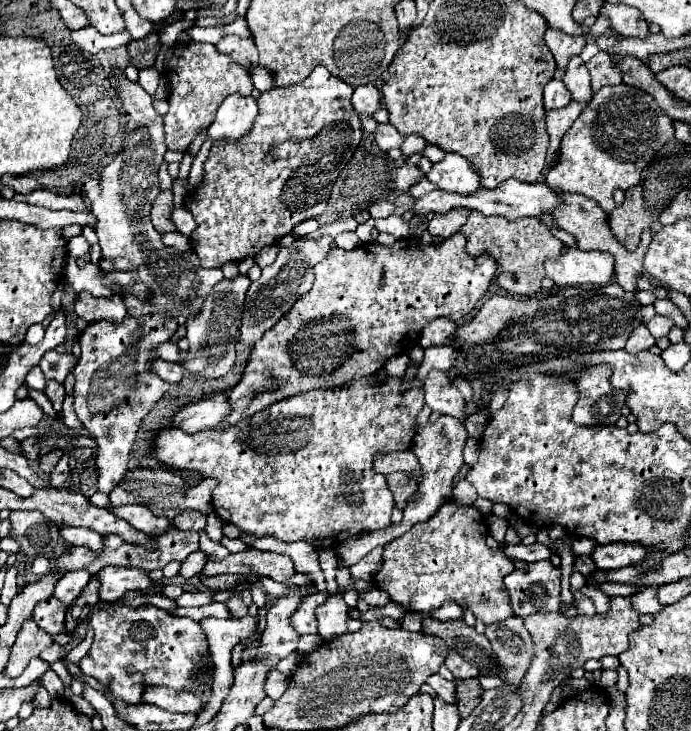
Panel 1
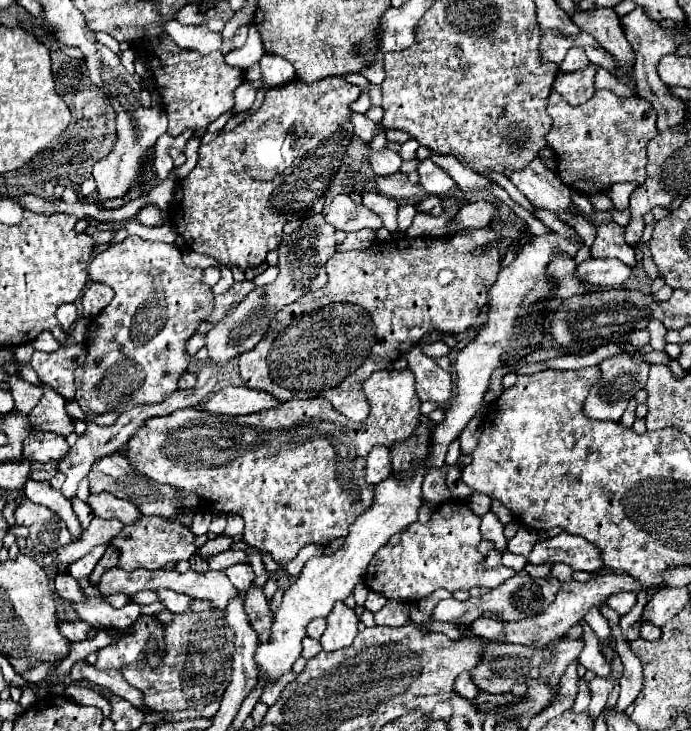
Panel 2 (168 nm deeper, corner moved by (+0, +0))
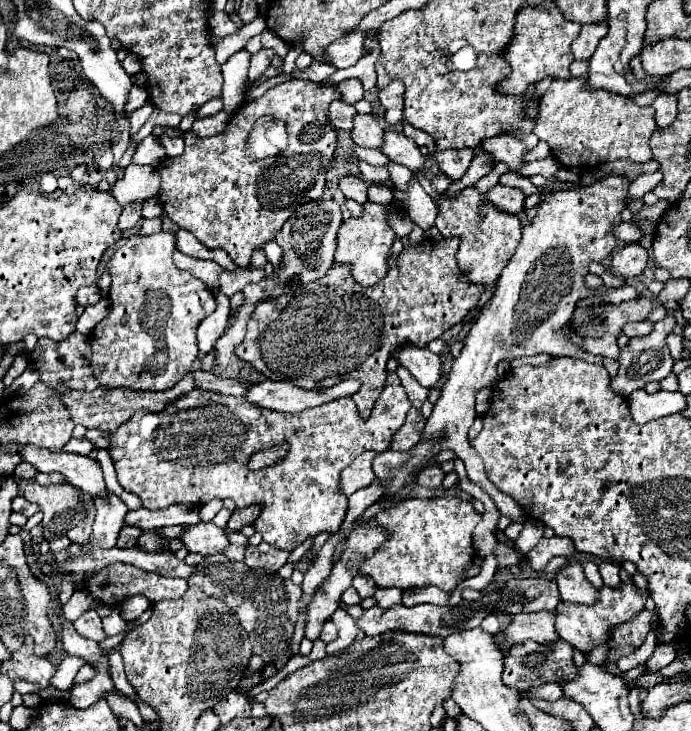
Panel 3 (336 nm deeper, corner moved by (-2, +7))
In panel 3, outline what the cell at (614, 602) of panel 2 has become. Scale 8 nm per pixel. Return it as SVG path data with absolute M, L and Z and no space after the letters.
M601 563L601 565L599 565L599 573L601 573L601 577L603 577L603 583L605 583L607 587L611 587L611 589L615 589L615 587L621 585L621 575L619 575L619 571L621 571L621 567L619 567L617 563Z

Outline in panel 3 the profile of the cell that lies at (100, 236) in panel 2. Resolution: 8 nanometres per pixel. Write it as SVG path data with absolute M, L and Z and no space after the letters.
M129 203L123 207L123 213L119 217L119 229L133 229L141 219L141 203Z

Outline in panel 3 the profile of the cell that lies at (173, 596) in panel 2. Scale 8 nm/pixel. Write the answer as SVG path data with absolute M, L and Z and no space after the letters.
M113 563L109 567L105 567L101 573L93 575L91 579L85 581L85 587L87 591L103 601L105 605L119 605L125 597L131 597L131 595L145 595L151 603L159 603L163 599L179 599L183 597L183 593L187 591L187 581L183 579L171 579L171 577L163 577L163 575L157 575L157 573L149 573L149 571L143 571L135 565L125 565L125 563Z

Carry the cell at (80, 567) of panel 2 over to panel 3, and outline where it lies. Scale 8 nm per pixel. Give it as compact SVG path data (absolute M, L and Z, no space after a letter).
M109 493L107 499L95 497L95 505L97 505L97 515L95 515L95 521L93 521L91 539L85 545L83 555L89 555L93 549L115 547L117 535L123 527L123 517L129 511L127 505L113 493Z

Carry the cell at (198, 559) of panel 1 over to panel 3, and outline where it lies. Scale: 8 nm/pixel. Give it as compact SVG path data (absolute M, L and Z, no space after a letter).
M251 507L251 509L235 509L233 515L231 515L231 519L229 519L229 523L227 523L227 529L239 531L241 527L251 525L257 515L259 515L259 511L255 507Z

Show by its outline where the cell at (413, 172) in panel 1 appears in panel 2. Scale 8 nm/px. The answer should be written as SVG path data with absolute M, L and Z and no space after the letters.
M391 148L371 150L367 160L369 160L373 172L375 172L375 174L381 174L381 176L389 176L389 174L399 172L399 168L401 168L401 164L403 164L399 152L391 150Z

